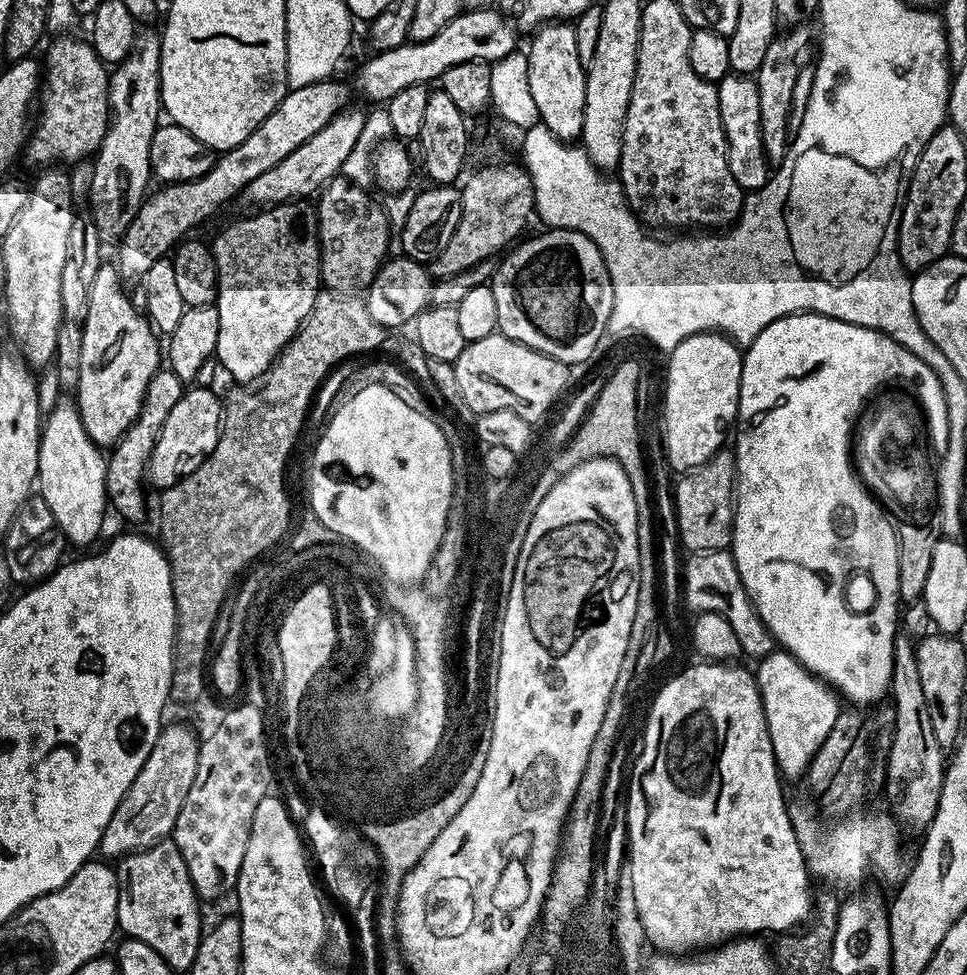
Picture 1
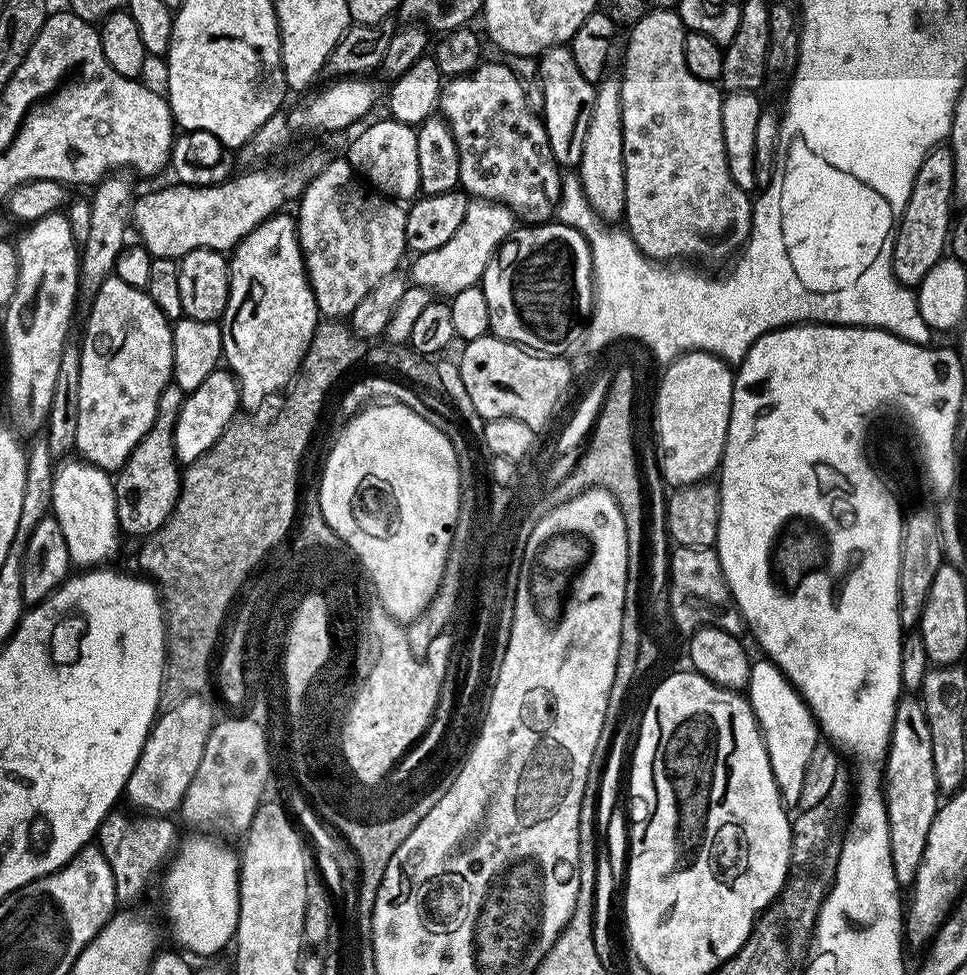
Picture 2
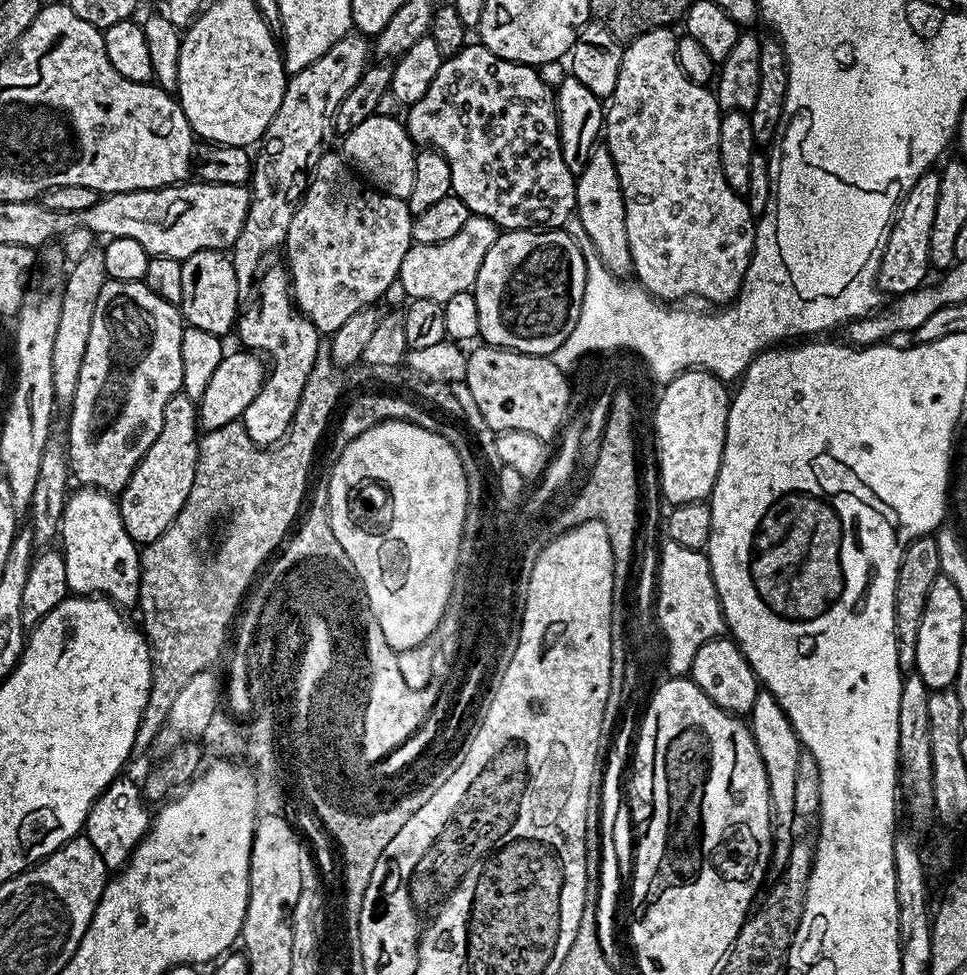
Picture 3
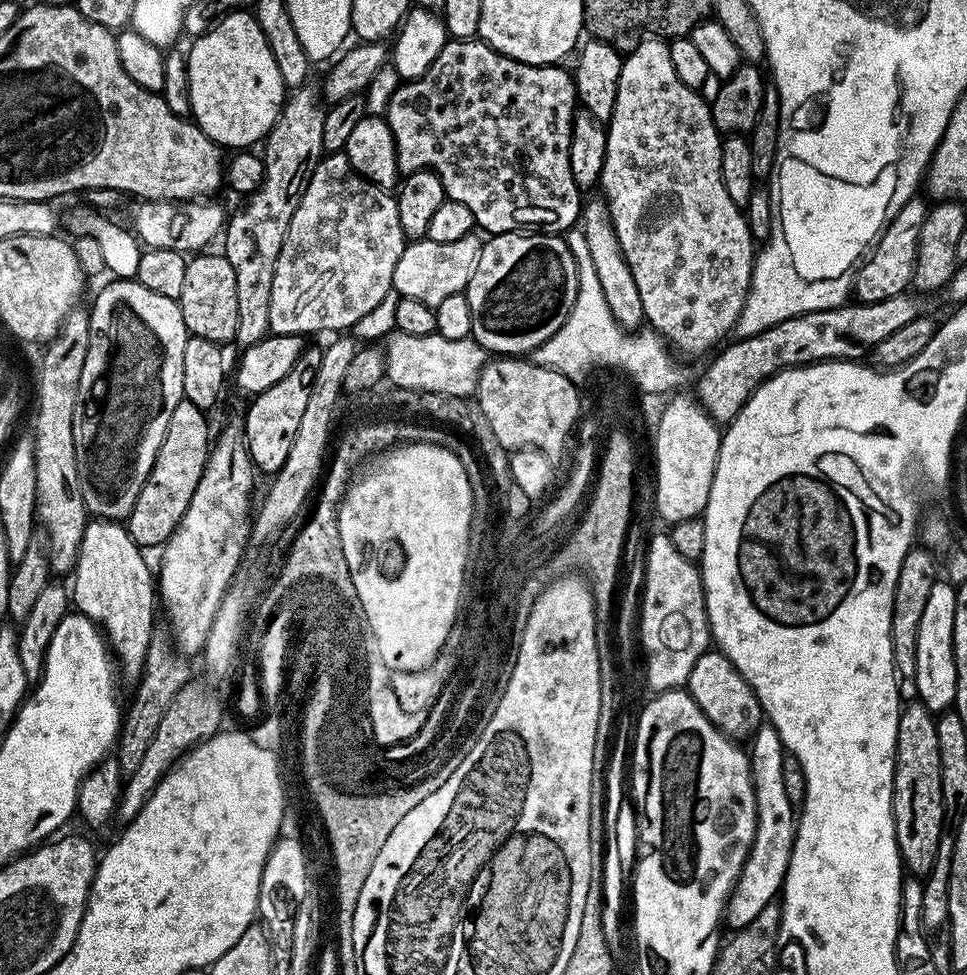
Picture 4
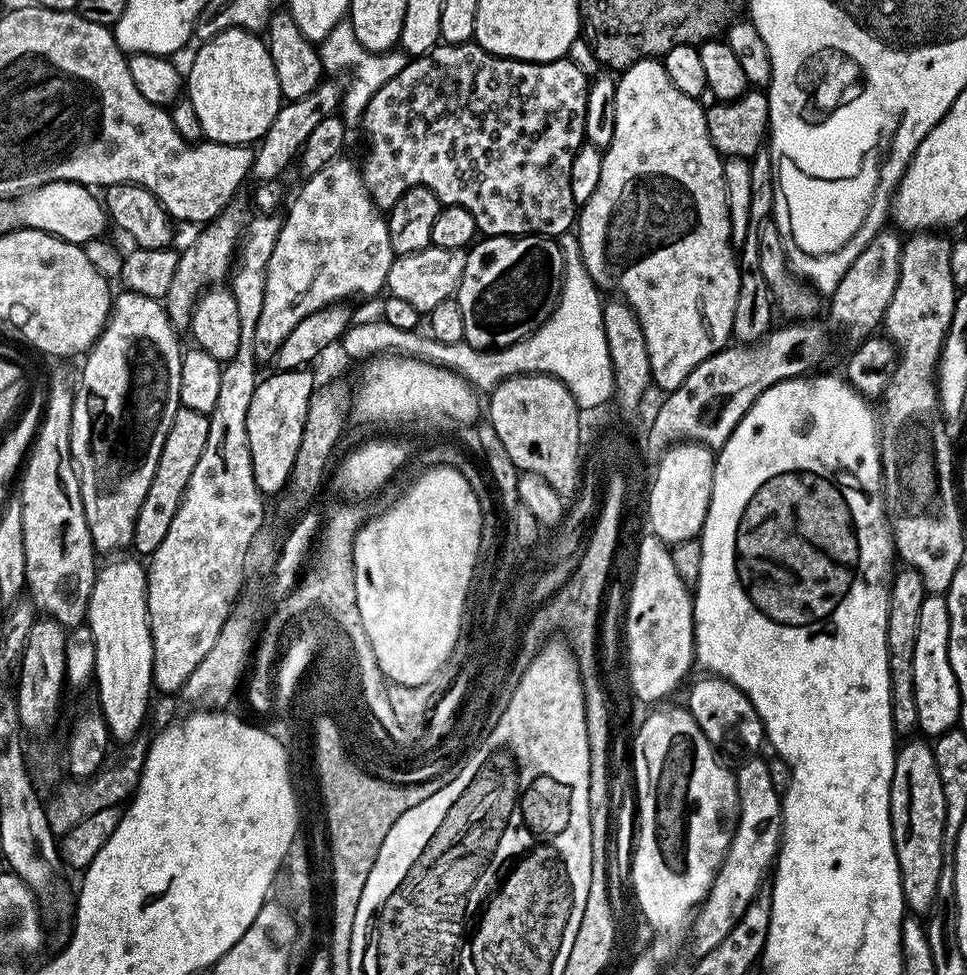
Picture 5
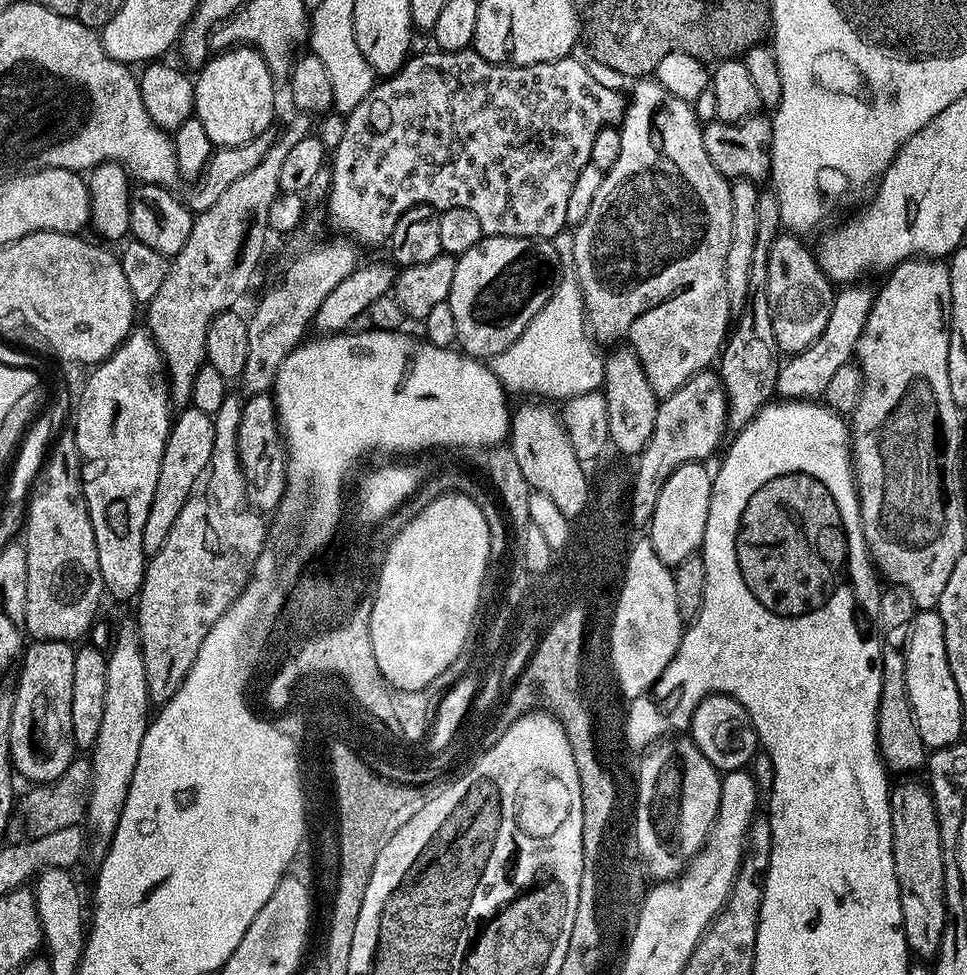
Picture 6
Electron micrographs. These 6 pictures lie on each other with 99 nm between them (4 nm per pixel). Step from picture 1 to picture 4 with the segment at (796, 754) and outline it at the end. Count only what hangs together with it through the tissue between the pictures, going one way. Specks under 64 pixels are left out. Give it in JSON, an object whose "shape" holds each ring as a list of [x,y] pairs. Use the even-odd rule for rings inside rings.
{"shape":[[[761,723],[755,736],[751,737],[750,759],[752,762],[752,785],[756,795],[756,837],[752,843],[750,854],[744,863],[744,870],[736,879],[736,885],[728,898],[726,924],[732,930],[750,926],[766,906],[773,903],[781,895],[786,878],[786,870],[790,866],[790,854],[796,837],[796,821],[798,812],[792,806],[786,794],[786,778],[784,777],[784,743],[772,725]]]}

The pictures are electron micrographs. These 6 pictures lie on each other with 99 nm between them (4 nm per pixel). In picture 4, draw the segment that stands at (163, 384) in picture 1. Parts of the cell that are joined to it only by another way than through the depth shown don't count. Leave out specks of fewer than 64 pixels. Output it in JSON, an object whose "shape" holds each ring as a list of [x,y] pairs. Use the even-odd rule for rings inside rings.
{"shape":[[[185,399],[180,400],[178,406],[174,406],[174,414],[170,414],[166,438],[162,438],[162,446],[158,446],[158,458],[154,458],[154,466],[126,521],[130,538],[141,550],[159,549],[172,537],[178,522],[182,522],[182,514],[186,514],[190,506],[190,498],[194,498],[194,490],[198,490],[210,451],[208,420],[204,416],[207,416],[205,409]]]}

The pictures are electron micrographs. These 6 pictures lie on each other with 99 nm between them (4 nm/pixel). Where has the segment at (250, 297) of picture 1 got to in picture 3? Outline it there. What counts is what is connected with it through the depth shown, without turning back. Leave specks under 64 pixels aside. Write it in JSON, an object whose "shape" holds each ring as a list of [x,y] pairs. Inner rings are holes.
{"shape":[[[265,267],[258,277],[254,292],[256,305],[239,317],[234,332],[244,339],[245,349],[260,354],[272,352],[272,364],[270,360],[262,390],[258,390],[254,402],[246,406],[242,423],[253,442],[261,446],[275,446],[287,436],[292,426],[302,390],[306,390],[306,380],[310,378],[310,370],[314,370],[314,362],[322,351],[322,333],[294,303],[287,267]]]}

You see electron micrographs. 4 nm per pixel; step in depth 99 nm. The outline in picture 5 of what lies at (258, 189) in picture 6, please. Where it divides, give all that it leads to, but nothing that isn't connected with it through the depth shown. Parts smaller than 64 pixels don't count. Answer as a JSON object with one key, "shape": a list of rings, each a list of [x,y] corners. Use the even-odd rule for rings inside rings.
{"shape":[[[332,78],[321,80],[320,84],[310,94],[306,94],[297,100],[289,100],[281,103],[278,114],[274,114],[274,122],[266,130],[266,134],[259,141],[255,149],[256,157],[252,163],[252,176],[260,182],[272,182],[284,172],[288,163],[295,161],[300,155],[300,149],[304,147],[306,138],[316,127],[322,118],[330,118],[337,115],[342,95],[341,85],[336,85]],[[236,202],[229,203],[228,207],[201,231],[204,233],[188,249],[180,252],[178,270],[174,270],[174,282],[170,282],[170,290],[162,301],[170,322],[176,329],[184,330],[191,325],[192,312],[201,292],[229,279],[238,255],[240,237],[244,235],[249,219],[249,213],[244,213]]]}

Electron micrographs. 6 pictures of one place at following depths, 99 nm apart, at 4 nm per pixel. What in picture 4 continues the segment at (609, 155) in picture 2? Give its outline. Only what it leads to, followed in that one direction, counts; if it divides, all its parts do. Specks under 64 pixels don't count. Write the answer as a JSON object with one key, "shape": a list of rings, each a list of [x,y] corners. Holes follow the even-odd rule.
{"shape":[[[596,198],[583,205],[582,227],[586,234],[586,246],[590,246],[590,258],[594,258],[594,274],[598,274],[598,286],[602,286],[602,294],[606,294],[606,306],[620,327],[625,330],[636,330],[645,323],[642,310],[642,294],[638,294],[638,286],[634,282],[634,274],[630,274],[630,266],[626,266],[626,258],[622,254],[622,246],[618,246],[618,238],[614,234],[614,226],[610,218],[607,204]]]}

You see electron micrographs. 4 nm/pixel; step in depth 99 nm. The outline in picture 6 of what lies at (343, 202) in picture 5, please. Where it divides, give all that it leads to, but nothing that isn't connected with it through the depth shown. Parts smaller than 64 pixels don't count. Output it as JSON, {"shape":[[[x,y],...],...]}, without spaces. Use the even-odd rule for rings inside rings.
{"shape":[[[336,239],[340,240],[330,240],[323,245],[306,240],[298,245],[278,280],[265,292],[252,316],[249,315],[249,351],[240,379],[245,395],[263,395],[273,389],[282,362],[307,335],[305,332],[315,321],[323,299],[358,267],[357,247],[347,239]]]}

